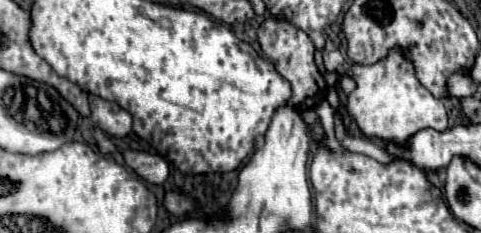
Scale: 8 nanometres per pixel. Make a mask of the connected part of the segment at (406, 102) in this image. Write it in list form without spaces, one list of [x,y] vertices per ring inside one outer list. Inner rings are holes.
[[[391,48],[385,58],[371,66],[353,64],[347,70],[347,74],[357,82],[357,88],[349,94],[347,110],[365,136],[375,136],[381,140],[393,140],[397,144],[403,144],[417,130],[447,128],[447,110],[443,100],[437,100],[419,82],[419,78],[415,76],[413,62],[403,54],[401,48]]]

